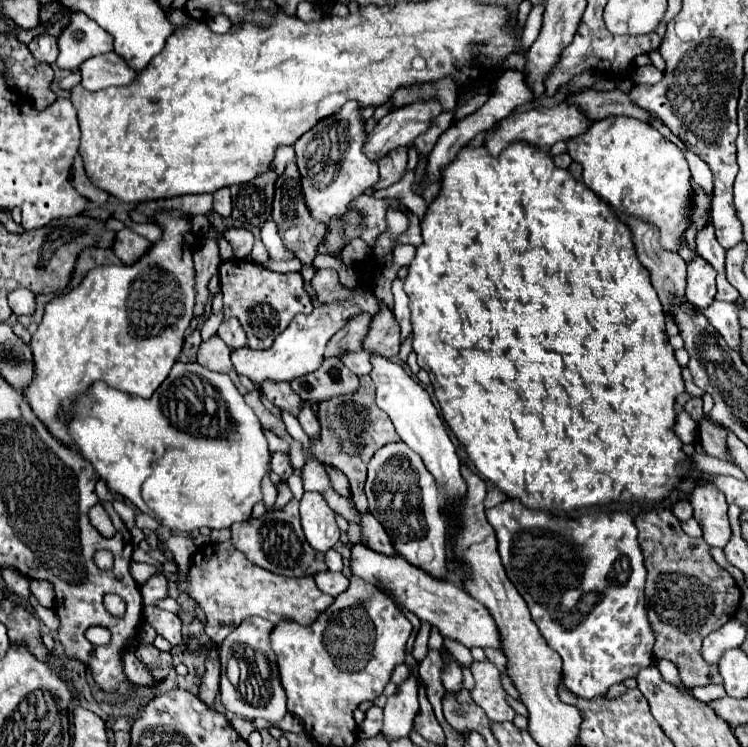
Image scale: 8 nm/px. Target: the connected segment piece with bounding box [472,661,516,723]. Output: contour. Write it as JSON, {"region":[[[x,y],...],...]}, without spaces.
{"region":[[[482,661],[482,663],[472,665],[472,675],[476,679],[472,699],[486,711],[488,719],[492,723],[512,721],[516,713],[508,707],[504,699],[506,691],[500,685],[500,671],[490,661]]]}

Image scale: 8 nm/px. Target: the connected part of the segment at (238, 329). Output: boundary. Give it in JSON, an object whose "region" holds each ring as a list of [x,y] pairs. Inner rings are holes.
{"region":[[[236,317],[224,319],[222,325],[218,327],[218,335],[220,335],[220,339],[222,339],[230,349],[246,347],[246,333],[244,333],[244,329],[242,329],[242,325],[238,323]]]}

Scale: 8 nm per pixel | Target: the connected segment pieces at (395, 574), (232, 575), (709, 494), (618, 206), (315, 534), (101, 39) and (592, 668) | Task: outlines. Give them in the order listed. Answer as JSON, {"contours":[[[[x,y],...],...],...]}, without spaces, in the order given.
{"contours":[[[[358,543],[352,547],[352,573],[362,577],[364,581],[376,585],[382,583],[406,609],[410,609],[420,621],[428,621],[436,625],[442,637],[454,639],[464,647],[480,647],[480,649],[498,649],[502,651],[500,631],[490,615],[490,611],[472,599],[460,585],[452,583],[450,579],[436,579],[430,573],[422,571],[416,565],[410,565],[402,557],[388,557],[368,549],[366,545]]],[[[230,541],[210,543],[196,551],[188,569],[186,593],[206,613],[206,635],[218,645],[246,617],[256,615],[272,623],[294,621],[298,625],[312,625],[318,619],[318,615],[334,603],[334,597],[322,593],[316,587],[314,577],[296,579],[270,573],[254,565]]],[[[704,479],[690,493],[690,503],[694,509],[694,519],[702,527],[702,537],[706,539],[706,543],[712,547],[724,547],[732,537],[724,493],[716,489],[712,481]]],[[[608,117],[608,119],[596,121],[596,125],[592,125],[592,129],[588,129],[588,133],[584,133],[584,137],[574,137],[566,145],[568,145],[568,155],[574,161],[582,163],[582,167],[584,167],[582,181],[598,197],[602,197],[606,203],[610,203],[616,211],[638,217],[638,219],[658,227],[662,249],[666,249],[666,251],[680,249],[678,241],[682,239],[684,231],[688,229],[688,225],[690,225],[688,217],[692,215],[692,205],[690,205],[692,175],[690,175],[684,153],[674,143],[670,143],[664,135],[660,135],[658,129],[654,129],[652,125],[644,125],[642,121],[632,121],[632,117]]],[[[304,493],[300,501],[300,519],[302,519],[306,541],[316,551],[326,553],[340,539],[336,515],[320,493]]],[[[72,13],[70,25],[58,39],[58,49],[58,67],[74,71],[80,67],[80,61],[112,51],[112,37],[84,13]]],[[[518,499],[488,509],[488,521],[496,529],[498,551],[508,579],[536,611],[536,625],[546,627],[546,643],[562,655],[566,687],[580,697],[604,695],[610,685],[622,683],[652,665],[654,633],[644,615],[644,559],[636,541],[638,529],[628,511],[588,513],[580,517],[552,515],[524,507]]]]}

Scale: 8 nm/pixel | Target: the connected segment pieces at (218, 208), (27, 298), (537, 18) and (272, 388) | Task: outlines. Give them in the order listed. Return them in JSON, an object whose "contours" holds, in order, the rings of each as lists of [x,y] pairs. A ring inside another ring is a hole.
{"contours":[[[[224,187],[224,189],[214,193],[214,213],[218,213],[220,217],[230,217],[230,211],[232,211],[230,189]]],[[[20,287],[8,295],[8,303],[14,315],[32,315],[36,311],[36,293]]],[[[544,1],[534,5],[530,15],[528,15],[528,21],[526,21],[526,27],[524,27],[524,33],[522,33],[522,43],[524,43],[524,49],[532,45],[532,41],[538,37],[540,33],[540,27],[542,27],[542,15],[544,15]]],[[[266,383],[262,387],[264,395],[268,397],[268,401],[272,401],[278,409],[286,409],[292,415],[298,415],[298,409],[302,405],[302,399],[292,391],[290,385],[278,385],[278,383]]]]}

